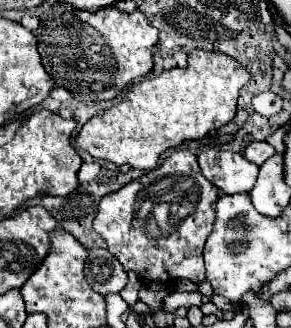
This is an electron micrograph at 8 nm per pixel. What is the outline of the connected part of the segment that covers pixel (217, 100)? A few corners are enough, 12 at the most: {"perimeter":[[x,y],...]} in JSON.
{"perimeter":[[193,50],[129,88],[75,138],[153,170],[235,116],[249,72]]}

